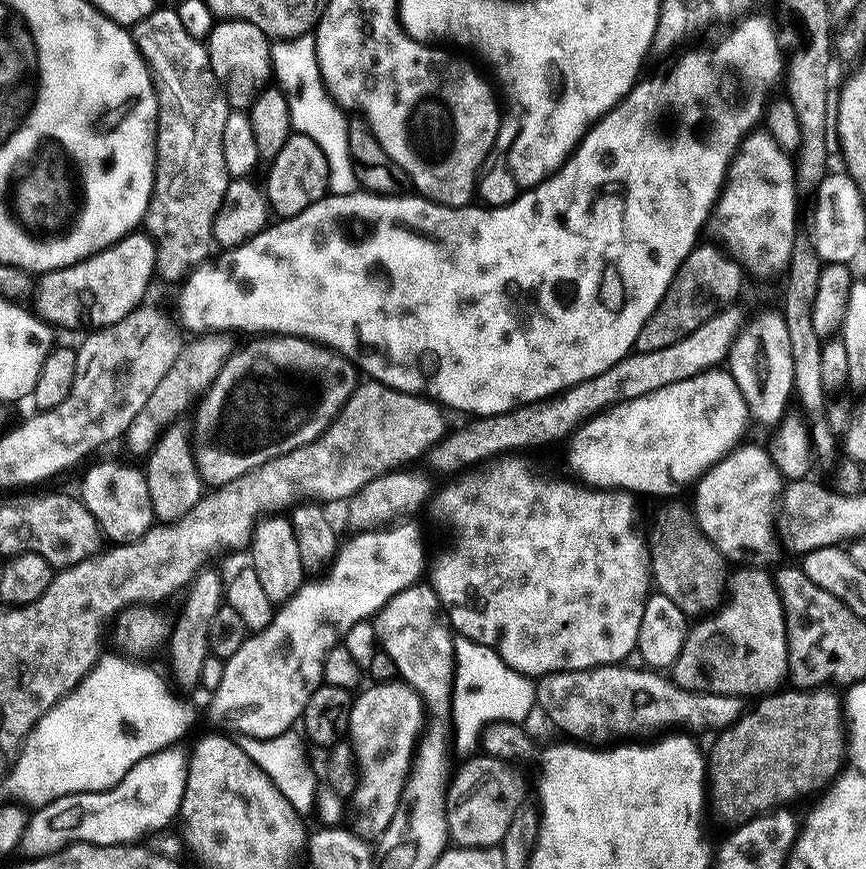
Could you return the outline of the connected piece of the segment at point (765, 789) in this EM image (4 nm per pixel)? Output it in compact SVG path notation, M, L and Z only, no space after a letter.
M828 686L819 688L805 688L803 690L791 690L792 692L784 692L785 690L777 690L771 694L765 695L763 698L755 701L756 708L752 708L743 713L735 724L723 729L719 733L720 736L716 740L716 749L713 750L712 756L710 752L710 768L714 770L716 778L716 788L720 791L720 804L736 819L736 822L752 820L756 816L765 815L773 810L783 809L788 806L791 800L796 800L799 796L808 796L811 792L819 793L821 790L827 789L829 785L835 781L836 777L841 775L840 768L846 764L846 708L840 700L835 696L833 689Z

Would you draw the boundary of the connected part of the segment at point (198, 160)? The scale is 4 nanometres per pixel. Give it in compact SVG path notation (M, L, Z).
M157 7L130 31L152 74L158 105L156 177L142 228L156 243L159 279L180 282L213 255L214 218L230 179L222 159L222 130L230 105L210 66L205 41L194 39L182 27L175 7Z

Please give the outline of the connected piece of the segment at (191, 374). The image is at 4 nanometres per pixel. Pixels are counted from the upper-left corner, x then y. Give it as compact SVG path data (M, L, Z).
M208 334L203 338L196 338L193 344L183 345L176 359L176 364L170 366L170 370L166 370L166 378L162 382L158 382L158 386L154 386L154 394L150 394L150 398L146 402L146 406L135 415L134 421L131 422L124 435L125 442L128 442L129 448L134 452L146 454L151 451L153 443L160 435L163 427L173 423L188 406L191 400L191 394L184 390L172 396L172 383L176 379L180 379L182 383L188 384L188 388L197 394L203 393L208 385L215 381L212 374L212 359L220 358L222 361L228 359L234 351L233 337L228 334Z

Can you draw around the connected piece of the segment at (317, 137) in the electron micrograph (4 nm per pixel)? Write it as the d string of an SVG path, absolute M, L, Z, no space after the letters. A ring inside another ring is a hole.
M312 34L296 36L293 40L277 40L271 45L272 75L284 91L290 106L293 133L314 138L318 150L326 158L326 188L331 195L349 196L358 190L354 162L350 158L350 142L346 138L348 116L345 109L333 100L320 73L316 37Z

